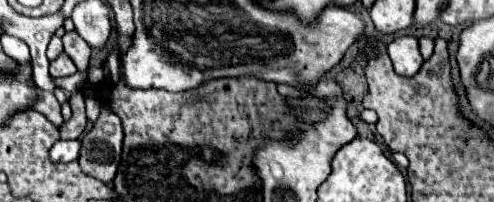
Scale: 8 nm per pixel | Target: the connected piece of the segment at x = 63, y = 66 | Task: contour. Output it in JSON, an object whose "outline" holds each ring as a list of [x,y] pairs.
{"outline":[[[65,52],[59,54],[59,58],[51,62],[51,68],[49,70],[51,70],[51,76],[53,78],[65,78],[65,76],[71,76],[71,74],[77,72],[75,70],[75,64],[71,62],[71,58],[67,58]]]}

